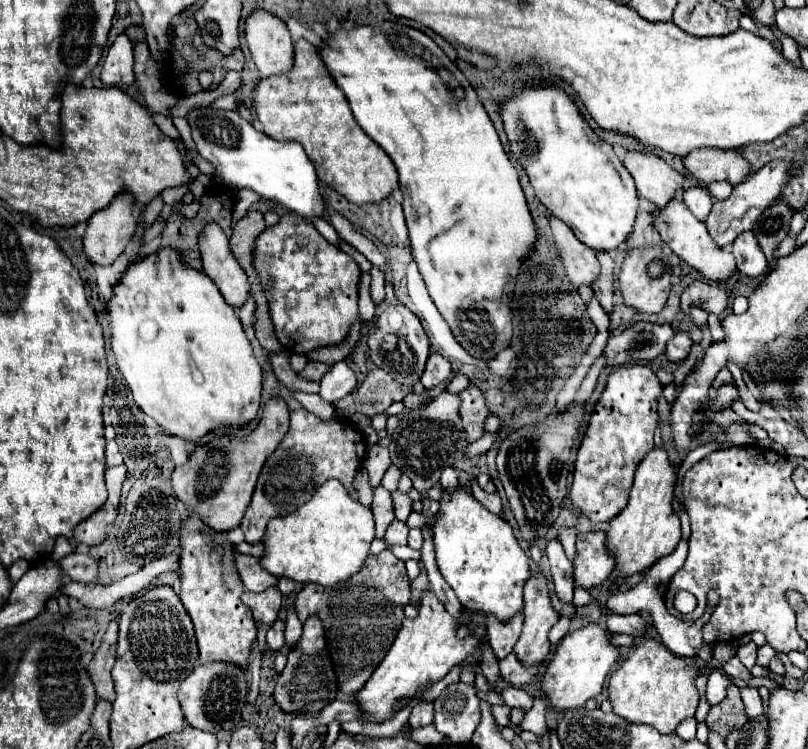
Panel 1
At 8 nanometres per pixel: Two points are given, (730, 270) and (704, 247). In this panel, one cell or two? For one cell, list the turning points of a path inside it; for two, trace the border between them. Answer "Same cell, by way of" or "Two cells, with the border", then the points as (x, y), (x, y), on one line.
Same cell, by way of (716, 262)

